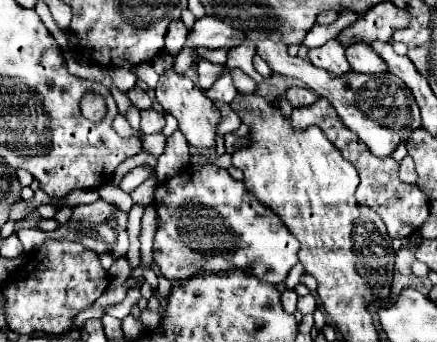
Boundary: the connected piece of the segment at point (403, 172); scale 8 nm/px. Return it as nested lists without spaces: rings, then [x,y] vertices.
[[[407,155],[403,161],[401,161],[399,177],[401,177],[401,181],[407,181],[407,183],[415,183],[415,181],[417,181],[417,171],[415,171],[413,159],[411,159],[409,155]]]

